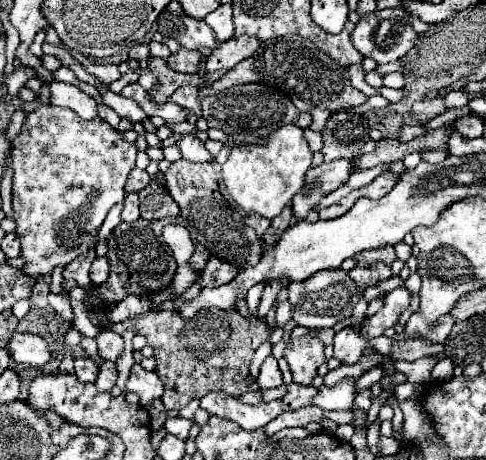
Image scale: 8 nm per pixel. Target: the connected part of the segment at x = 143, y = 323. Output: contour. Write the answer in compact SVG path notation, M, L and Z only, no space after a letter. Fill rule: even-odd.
M204 310L198 316L184 320L174 312L146 312L140 314L136 318L124 320L124 322L110 322L110 328L116 334L124 334L126 330L134 328L136 334L144 336L148 346L154 348L154 358L156 358L156 374L162 378L164 382L164 408L166 410L180 410L182 406L186 406L190 400L194 398L202 398L204 394L216 390L216 392L224 392L230 396L242 396L250 390L250 384L246 382L250 376L250 362L252 356L256 352L256 348L270 336L270 328L266 322L260 320L260 316L256 312L252 312L252 318L244 318L242 314L234 312L224 312L224 310Z

